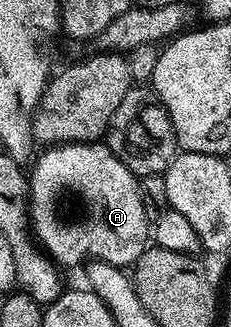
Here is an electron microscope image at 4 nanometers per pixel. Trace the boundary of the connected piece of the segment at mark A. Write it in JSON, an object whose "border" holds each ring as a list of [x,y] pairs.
{"border":[[[99,141],[41,149],[30,166],[28,212],[35,241],[61,267],[76,266],[86,258],[128,268],[150,246],[150,220],[142,208],[140,183],[109,146]]]}

